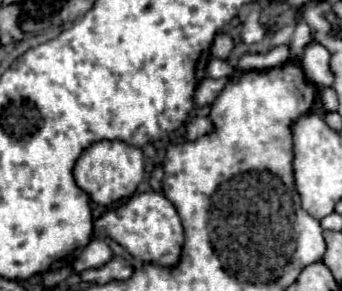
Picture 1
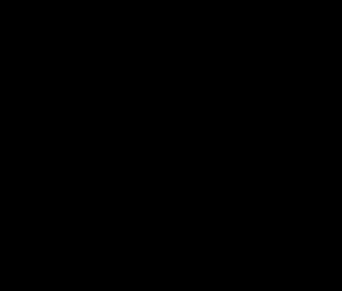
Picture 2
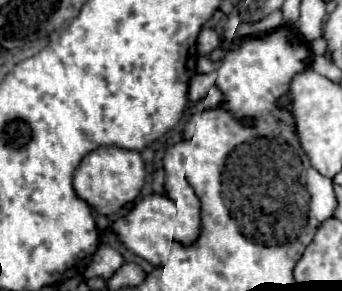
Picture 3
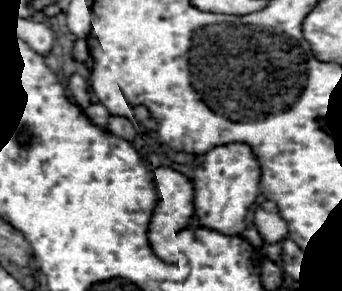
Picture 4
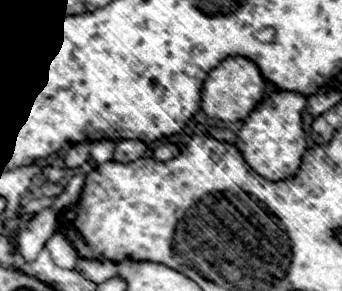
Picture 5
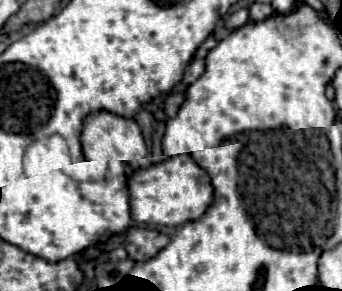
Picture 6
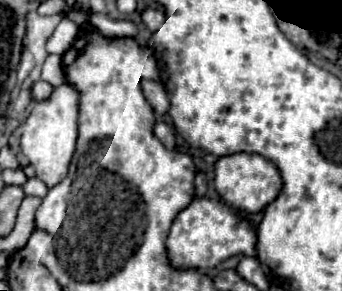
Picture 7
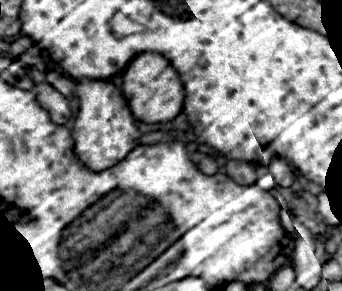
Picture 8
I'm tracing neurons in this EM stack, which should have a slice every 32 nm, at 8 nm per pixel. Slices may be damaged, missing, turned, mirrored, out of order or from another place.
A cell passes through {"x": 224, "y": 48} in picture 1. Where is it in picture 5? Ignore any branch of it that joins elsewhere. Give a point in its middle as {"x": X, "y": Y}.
{"x": 78, "y": 154}

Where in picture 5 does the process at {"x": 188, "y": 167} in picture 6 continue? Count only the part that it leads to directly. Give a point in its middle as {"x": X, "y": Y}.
{"x": 271, "y": 141}

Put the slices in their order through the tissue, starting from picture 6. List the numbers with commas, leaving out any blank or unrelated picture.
6, 4, 8, 5, 7, 1, 3

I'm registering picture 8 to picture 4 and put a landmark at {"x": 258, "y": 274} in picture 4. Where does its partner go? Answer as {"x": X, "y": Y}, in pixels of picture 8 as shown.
{"x": 41, "y": 50}

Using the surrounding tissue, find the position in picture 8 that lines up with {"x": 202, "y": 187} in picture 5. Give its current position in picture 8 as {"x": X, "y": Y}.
{"x": 160, "y": 193}

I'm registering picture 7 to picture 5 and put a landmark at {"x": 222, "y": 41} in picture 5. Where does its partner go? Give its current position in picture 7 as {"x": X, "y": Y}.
{"x": 289, "y": 156}

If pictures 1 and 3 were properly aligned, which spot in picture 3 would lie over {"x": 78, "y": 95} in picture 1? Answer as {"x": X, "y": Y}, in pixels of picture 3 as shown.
{"x": 71, "y": 104}

